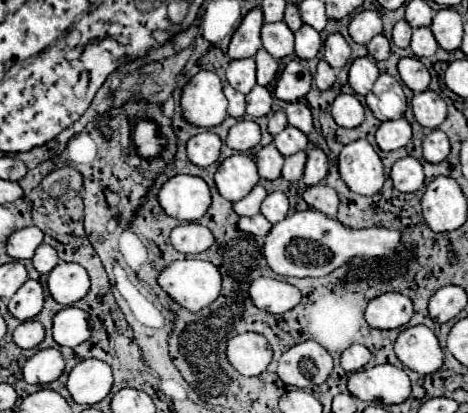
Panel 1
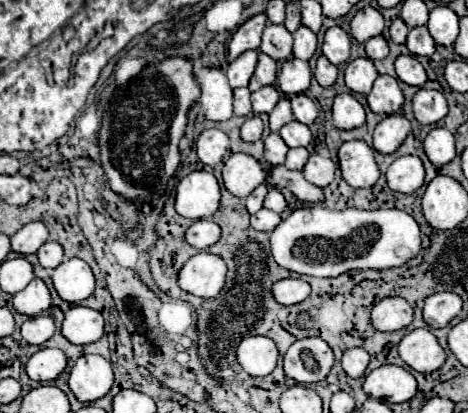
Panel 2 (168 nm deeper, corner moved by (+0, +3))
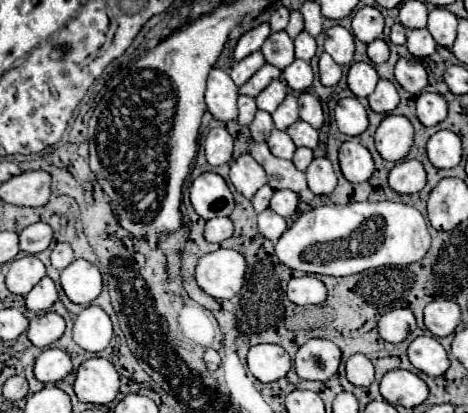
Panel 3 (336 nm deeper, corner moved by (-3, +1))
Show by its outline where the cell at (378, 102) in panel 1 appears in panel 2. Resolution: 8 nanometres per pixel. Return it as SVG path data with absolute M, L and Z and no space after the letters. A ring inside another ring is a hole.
M380 75L374 81L374 87L368 95L368 105L378 115L394 115L404 105L402 89L398 87L398 81L390 75Z

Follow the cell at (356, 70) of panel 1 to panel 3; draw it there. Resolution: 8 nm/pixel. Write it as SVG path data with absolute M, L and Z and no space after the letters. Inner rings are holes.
M353 63L349 73L347 73L349 89L357 97L369 97L375 89L377 81L379 81L379 75L377 75L375 67L369 65L369 63Z

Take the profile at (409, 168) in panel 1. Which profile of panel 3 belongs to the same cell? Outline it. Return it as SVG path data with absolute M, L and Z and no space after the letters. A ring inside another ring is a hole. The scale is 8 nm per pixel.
M417 159L399 161L389 173L389 185L397 193L419 193L425 187L425 169Z

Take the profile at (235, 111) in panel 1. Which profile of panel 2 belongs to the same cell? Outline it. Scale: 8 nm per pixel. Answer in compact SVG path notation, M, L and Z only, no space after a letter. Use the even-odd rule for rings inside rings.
M240 87L234 89L234 115L250 115L252 113L252 105L250 105L250 89Z

